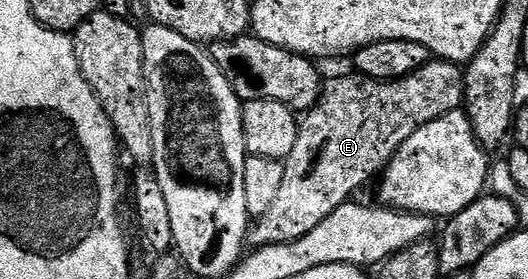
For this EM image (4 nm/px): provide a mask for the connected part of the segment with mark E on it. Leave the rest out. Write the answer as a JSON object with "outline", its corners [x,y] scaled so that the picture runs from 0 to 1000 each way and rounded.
{"outline":[[[814,211],[811,229],[794,237],[778,265],[754,287],[710,290],[699,272],[667,265],[669,272],[638,272],[633,287],[614,290],[608,344],[600,376],[576,405],[568,434],[559,523],[551,552],[536,581],[536,652],[506,749],[506,767],[485,778],[477,792],[470,871],[479,889],[496,889],[515,875],[549,875],[597,824],[619,767],[627,767],[642,738],[663,713],[674,674],[684,674],[699,642],[712,634],[727,606],[746,552],[809,437],[831,423],[848,401],[864,401],[875,384],[881,355],[881,265],[871,229],[856,229],[850,215]]]}

